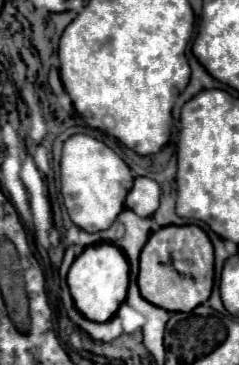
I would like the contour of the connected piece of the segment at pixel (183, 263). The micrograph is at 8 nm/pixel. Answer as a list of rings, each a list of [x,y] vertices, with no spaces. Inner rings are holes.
[[[166,225],[150,235],[140,253],[138,287],[146,301],[166,311],[192,311],[210,297],[214,285],[214,251],[198,225]]]

